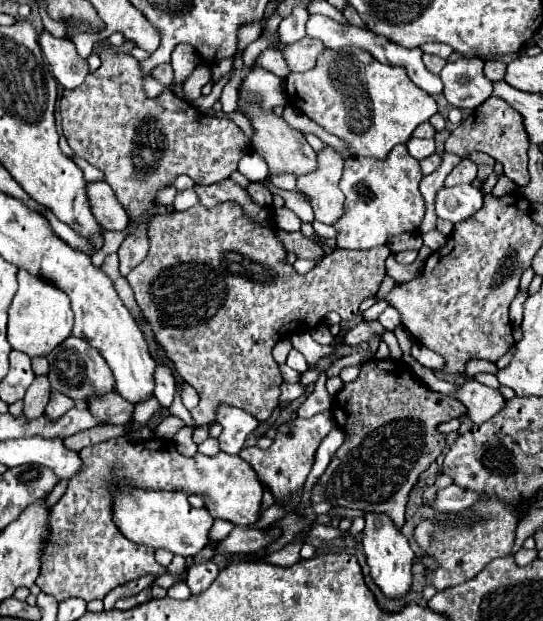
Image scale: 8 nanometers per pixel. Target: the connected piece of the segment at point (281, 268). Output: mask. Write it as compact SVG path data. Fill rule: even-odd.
M197 203L187 211L157 215L149 223L149 239L149 257L127 275L127 281L155 339L175 361L179 375L195 387L201 397L199 405L191 411L195 423L213 423L219 403L235 405L259 421L265 421L277 407L279 385L283 381L271 355L273 345L285 335L313 331L331 311L339 313L345 321L357 319L361 315L359 305L377 295L385 279L385 259L391 253L387 245L367 251L337 249L325 255L307 275L299 275L285 261L287 253L277 237L253 225L237 203L221 203L217 209L205 209Z

